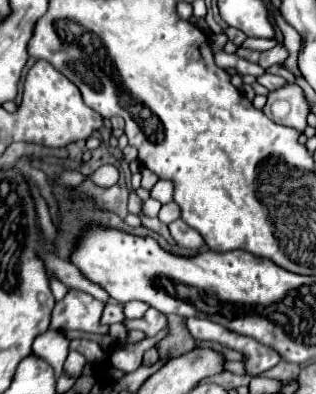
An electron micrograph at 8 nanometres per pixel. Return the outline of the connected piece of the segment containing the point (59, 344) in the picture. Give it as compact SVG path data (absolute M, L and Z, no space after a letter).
M55 329L45 331L33 343L33 353L45 359L55 369L57 377L67 359L67 351L69 351L69 339L63 335L63 331L55 331Z

